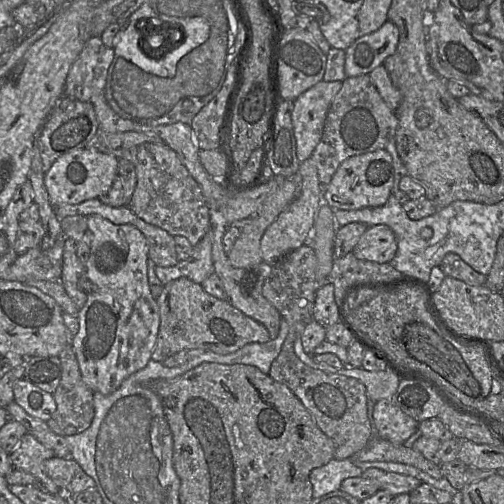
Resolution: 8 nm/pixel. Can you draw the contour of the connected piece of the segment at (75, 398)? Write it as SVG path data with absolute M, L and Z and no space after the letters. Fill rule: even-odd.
M72 344L59 354L62 375L52 394L56 411L47 421L49 428L60 436L75 435L86 430L92 423L94 392L83 381Z

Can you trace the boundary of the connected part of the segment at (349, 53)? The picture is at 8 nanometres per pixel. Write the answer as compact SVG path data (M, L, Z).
M389 20L378 30L357 38L345 49L346 77L369 74L395 52L398 41L398 27Z

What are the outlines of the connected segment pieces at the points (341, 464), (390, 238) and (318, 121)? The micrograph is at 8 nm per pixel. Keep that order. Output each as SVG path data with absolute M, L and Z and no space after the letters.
M331 459L327 464L313 469L310 473L313 498L339 490L345 479L361 477L363 471L353 463L353 459Z
M384 224L368 226L352 253L360 260L390 263L397 251L397 240L390 227Z
M342 81L318 82L293 101L292 123L300 163L311 157L320 142L329 107Z

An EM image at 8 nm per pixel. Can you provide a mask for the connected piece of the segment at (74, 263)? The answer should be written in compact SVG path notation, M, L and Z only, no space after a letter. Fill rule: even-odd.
M65 238L60 282L79 310L86 303L88 294L93 292L93 284L89 279L87 294L81 291L78 287L79 277L84 272L85 265L81 263L76 253L76 242L70 238Z

